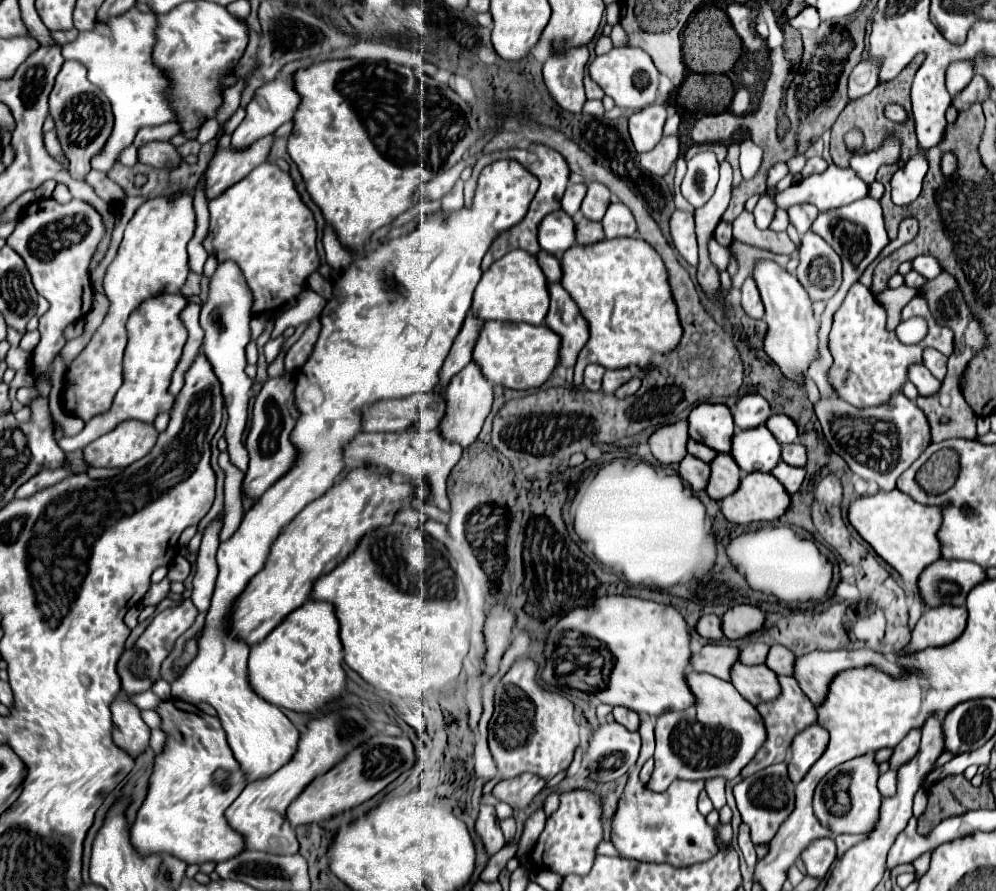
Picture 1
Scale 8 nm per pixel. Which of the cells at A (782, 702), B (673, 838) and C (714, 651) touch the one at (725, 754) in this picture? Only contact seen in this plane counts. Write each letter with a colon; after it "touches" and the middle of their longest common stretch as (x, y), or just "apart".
A: touches (762, 742)
B: touches (672, 782)
C: touches (708, 673)

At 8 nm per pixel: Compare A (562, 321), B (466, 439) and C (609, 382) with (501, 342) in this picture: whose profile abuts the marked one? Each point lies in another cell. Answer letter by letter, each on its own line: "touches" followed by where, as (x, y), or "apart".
A: touches (559, 343)
B: touches (482, 374)
C: apart

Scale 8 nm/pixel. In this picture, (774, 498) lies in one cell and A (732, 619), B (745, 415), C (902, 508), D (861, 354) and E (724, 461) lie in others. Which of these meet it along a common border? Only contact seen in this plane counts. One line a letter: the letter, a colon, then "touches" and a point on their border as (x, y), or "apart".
A: apart
B: apart
C: apart
D: apart
E: touches (733, 491)

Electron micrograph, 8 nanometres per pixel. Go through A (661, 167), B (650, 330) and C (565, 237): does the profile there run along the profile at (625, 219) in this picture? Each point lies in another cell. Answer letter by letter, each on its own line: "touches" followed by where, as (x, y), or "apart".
A: apart
B: touches (619, 237)
C: apart

